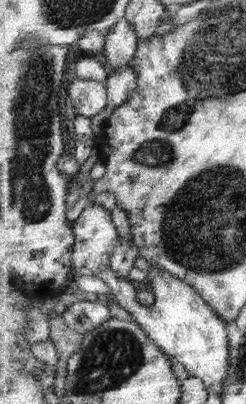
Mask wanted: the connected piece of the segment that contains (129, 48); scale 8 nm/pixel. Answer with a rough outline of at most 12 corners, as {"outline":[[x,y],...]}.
{"outline":[[125,18],[106,35],[111,72],[130,64],[139,35]]}

